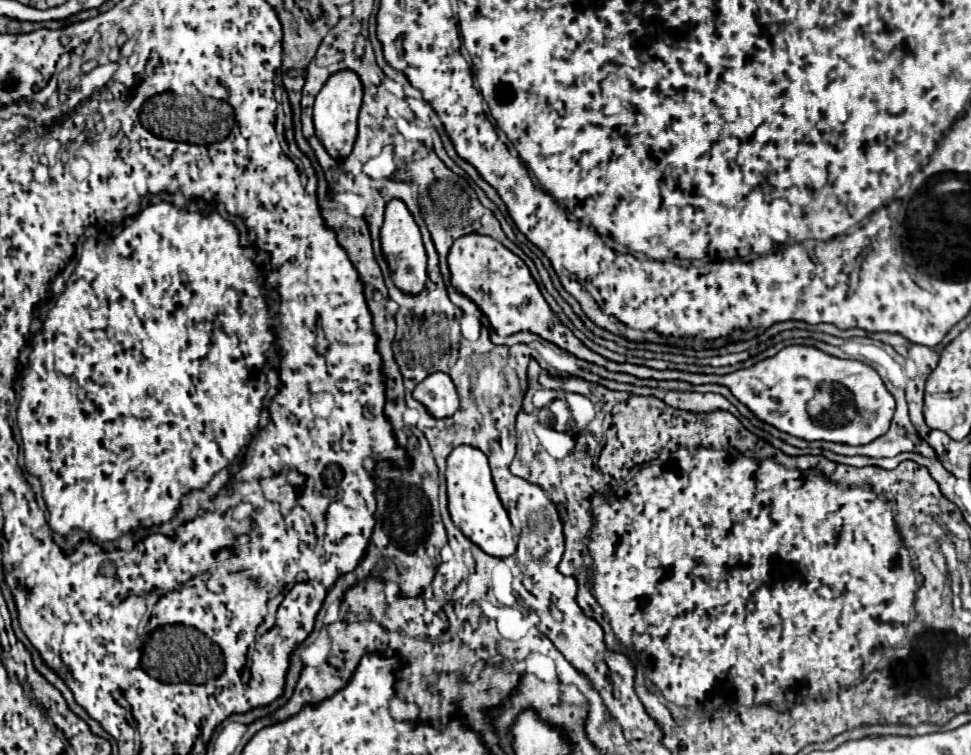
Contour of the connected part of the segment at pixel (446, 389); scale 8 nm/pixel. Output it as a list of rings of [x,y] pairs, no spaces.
[[[433,373],[423,383],[419,383],[413,391],[413,397],[425,405],[425,409],[437,417],[451,417],[459,407],[459,397],[455,385],[447,373]]]

